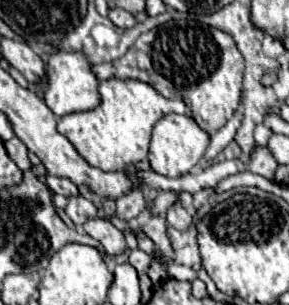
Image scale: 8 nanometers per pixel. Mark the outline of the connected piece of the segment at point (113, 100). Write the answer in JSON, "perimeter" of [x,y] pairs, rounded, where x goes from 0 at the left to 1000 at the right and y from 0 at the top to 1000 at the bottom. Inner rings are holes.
{"perimeter":[[[356,262],[343,275],[349,341],[315,367],[266,367],[197,393],[197,426],[232,446],[260,492],[329,551],[419,557],[509,518],[522,426],[571,374],[654,377],[633,328],[578,328],[536,289],[481,262]]]}

